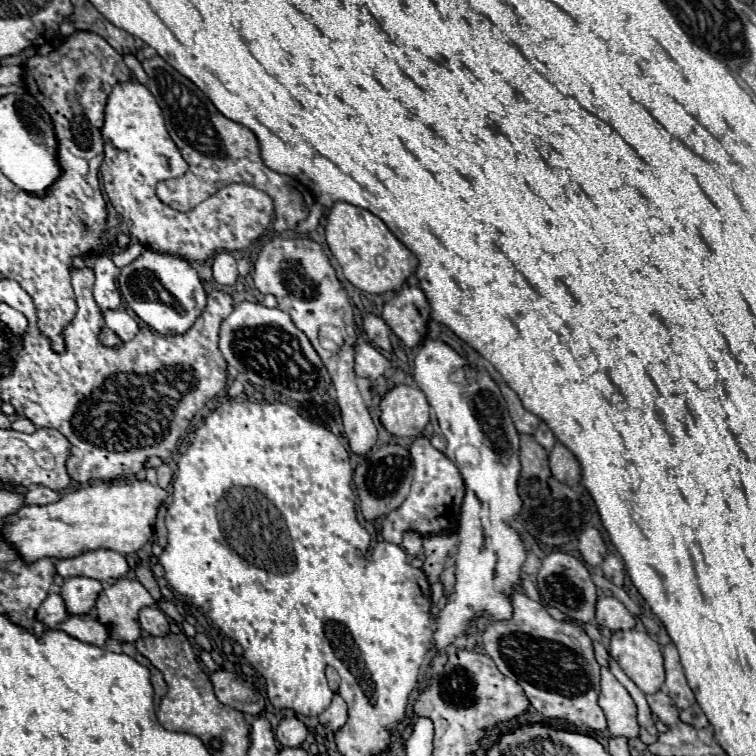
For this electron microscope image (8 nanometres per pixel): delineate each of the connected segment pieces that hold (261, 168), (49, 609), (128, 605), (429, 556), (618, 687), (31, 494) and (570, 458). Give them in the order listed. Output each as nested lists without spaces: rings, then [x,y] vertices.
[[[160,56],[144,60],[142,66],[150,78],[148,90],[152,92],[152,96],[156,98],[164,114],[168,134],[178,146],[184,160],[188,162],[188,172],[184,176],[174,178],[174,180],[164,180],[156,186],[156,194],[164,204],[168,204],[174,210],[188,212],[196,204],[212,196],[216,190],[232,182],[242,182],[242,184],[250,184],[266,192],[274,200],[274,230],[276,232],[292,230],[298,222],[308,218],[304,196],[286,182],[286,176],[270,170],[262,162],[258,140],[250,128],[222,116],[216,110],[216,106],[202,94],[198,86],[194,86],[188,78],[176,72]]]
[[[52,592],[38,608],[38,620],[42,620],[48,628],[58,628],[68,618],[68,610],[64,608],[64,600],[60,594]]]
[[[122,576],[100,592],[96,614],[100,622],[112,626],[112,638],[122,642],[136,642],[140,638],[138,612],[154,604],[156,602],[148,590],[136,578]]]
[[[446,532],[432,534],[424,540],[424,566],[422,566],[422,570],[424,570],[430,584],[438,582],[444,562],[450,556],[450,552],[456,548],[456,544],[458,544],[458,536],[446,534]]]
[[[602,668],[600,684],[602,690],[600,690],[598,704],[606,714],[610,734],[638,738],[640,724],[636,720],[636,704],[632,696],[628,696],[628,690],[612,676],[608,668]]]
[[[32,486],[26,492],[26,504],[52,504],[60,498],[56,490],[50,490],[46,486]]]
[[[556,442],[550,452],[550,470],[556,480],[566,482],[568,486],[576,486],[582,476],[576,456],[560,442]]]

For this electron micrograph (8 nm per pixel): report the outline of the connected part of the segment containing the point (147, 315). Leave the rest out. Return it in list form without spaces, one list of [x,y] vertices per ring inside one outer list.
[[[144,248],[136,260],[120,270],[118,288],[124,302],[140,316],[140,320],[164,336],[184,334],[206,306],[206,292],[196,268],[180,256],[152,252],[150,248]]]

